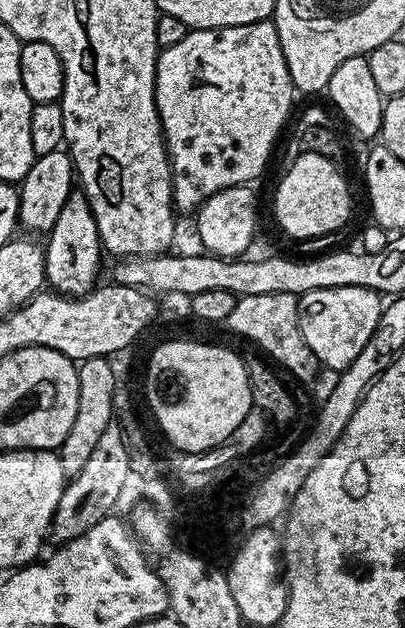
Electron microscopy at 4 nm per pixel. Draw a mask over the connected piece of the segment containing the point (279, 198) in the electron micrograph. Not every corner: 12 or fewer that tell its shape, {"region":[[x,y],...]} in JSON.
{"region":[[301,152],[276,188],[296,240],[338,231],[352,212],[343,174]]}

